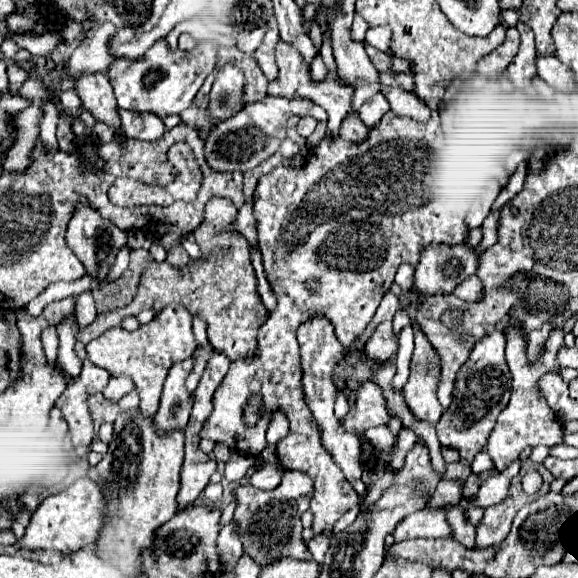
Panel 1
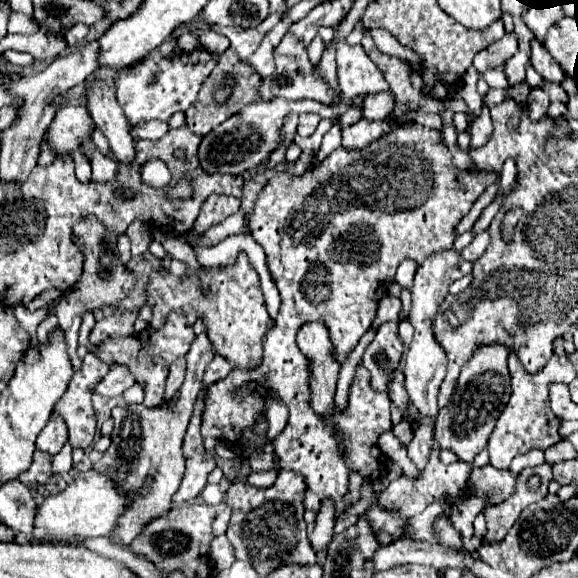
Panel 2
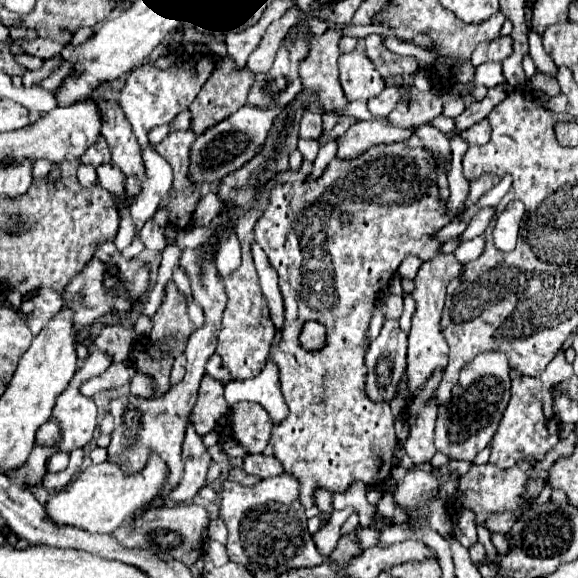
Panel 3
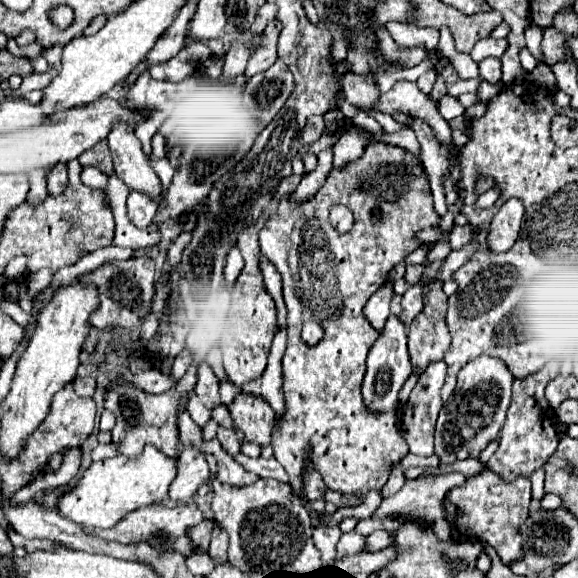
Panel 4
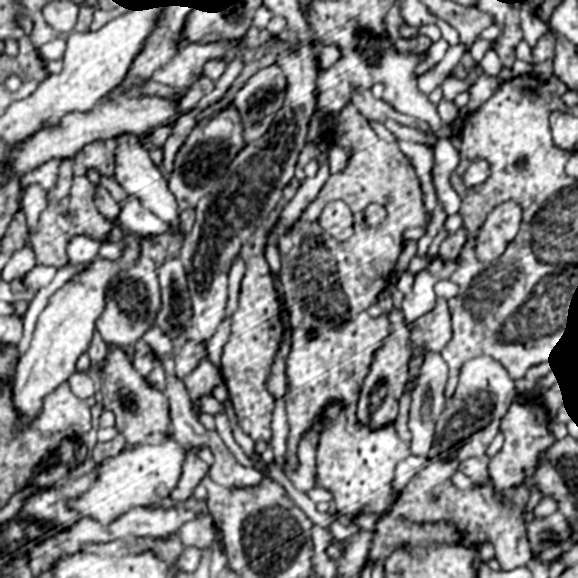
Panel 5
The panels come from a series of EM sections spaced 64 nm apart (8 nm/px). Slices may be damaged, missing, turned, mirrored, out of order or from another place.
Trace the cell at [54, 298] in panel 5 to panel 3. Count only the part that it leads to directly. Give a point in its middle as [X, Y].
[42, 375]

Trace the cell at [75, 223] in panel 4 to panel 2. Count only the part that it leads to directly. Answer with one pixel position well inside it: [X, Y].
[20, 258]

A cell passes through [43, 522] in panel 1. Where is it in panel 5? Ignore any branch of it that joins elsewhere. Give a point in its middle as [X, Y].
[144, 477]

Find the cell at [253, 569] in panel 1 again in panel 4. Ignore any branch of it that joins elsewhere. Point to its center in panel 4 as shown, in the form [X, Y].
[226, 577]

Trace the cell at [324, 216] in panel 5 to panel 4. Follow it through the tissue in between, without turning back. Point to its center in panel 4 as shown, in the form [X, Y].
[341, 217]

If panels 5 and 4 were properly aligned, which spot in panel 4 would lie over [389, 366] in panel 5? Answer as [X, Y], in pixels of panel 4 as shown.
[389, 366]

